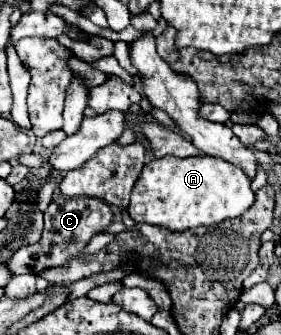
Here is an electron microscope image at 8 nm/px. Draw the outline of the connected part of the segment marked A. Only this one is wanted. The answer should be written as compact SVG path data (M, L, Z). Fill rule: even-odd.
M197 155L189 159L163 157L149 161L131 193L127 207L129 217L135 223L161 225L171 231L185 231L199 225L215 225L225 219L239 217L255 201L251 181L245 173L229 161Z

